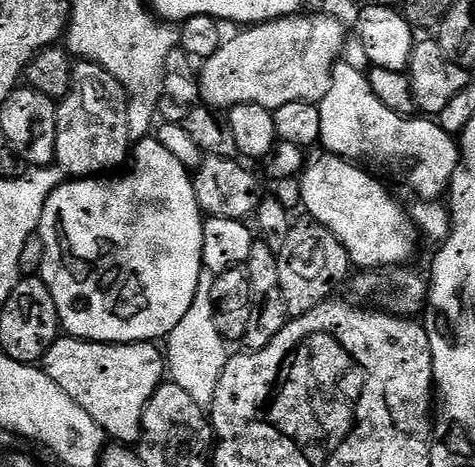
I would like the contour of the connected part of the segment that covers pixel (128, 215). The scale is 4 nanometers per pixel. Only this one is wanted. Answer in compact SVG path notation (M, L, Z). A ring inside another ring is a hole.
M153 135L136 142L131 153L131 164L120 175L66 180L65 184L53 192L51 199L47 199L39 226L39 234L43 239L43 261L39 276L43 283L47 283L51 299L55 299L62 330L70 337L80 337L83 341L99 341L107 345L131 345L138 341L157 343L160 342L160 337L161 340L168 338L169 332L179 323L179 319L187 315L187 307L191 307L195 291L199 287L199 275L203 268L201 252L204 226L190 170L185 169L183 163L179 163L179 159L175 159L175 155L171 155L171 151L167 151L167 147L163 147L163 143L159 143Z

